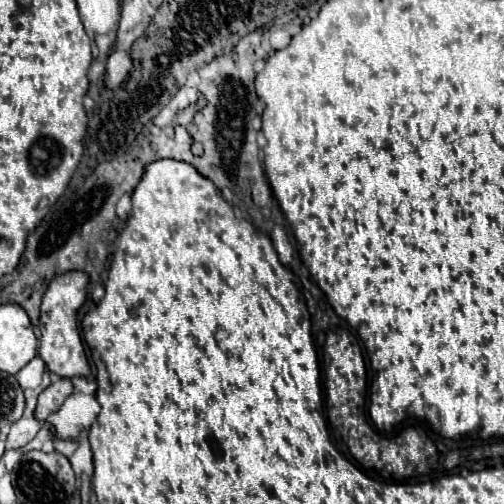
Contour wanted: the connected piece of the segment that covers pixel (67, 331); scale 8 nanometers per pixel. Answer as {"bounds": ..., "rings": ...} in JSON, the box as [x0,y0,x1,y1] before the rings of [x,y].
{"bounds":[39,271,89,377],"rings":[[[71,271],[65,275],[57,275],[49,289],[43,295],[41,303],[41,341],[39,341],[39,357],[45,361],[47,369],[59,377],[89,377],[89,361],[85,357],[85,349],[81,343],[81,335],[77,329],[77,311],[85,301],[85,285],[89,277],[79,271]]]}

